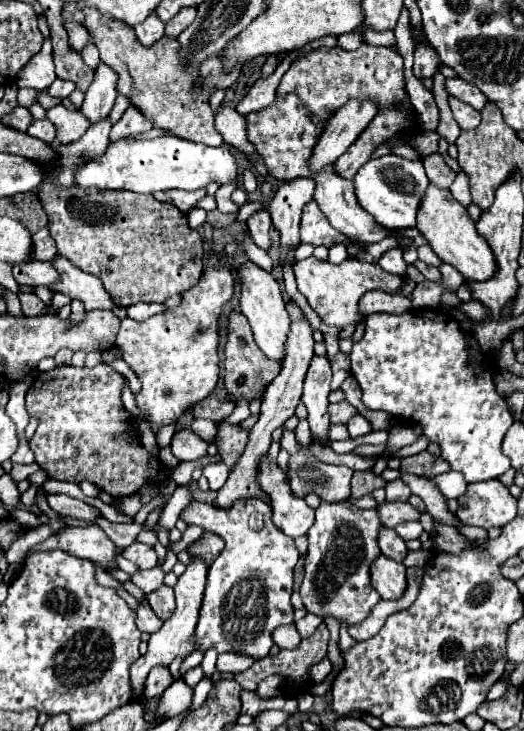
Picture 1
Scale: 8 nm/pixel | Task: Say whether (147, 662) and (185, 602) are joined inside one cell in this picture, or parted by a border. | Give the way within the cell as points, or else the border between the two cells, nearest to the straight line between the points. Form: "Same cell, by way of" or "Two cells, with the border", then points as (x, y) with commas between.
Same cell, by way of (187, 611)

